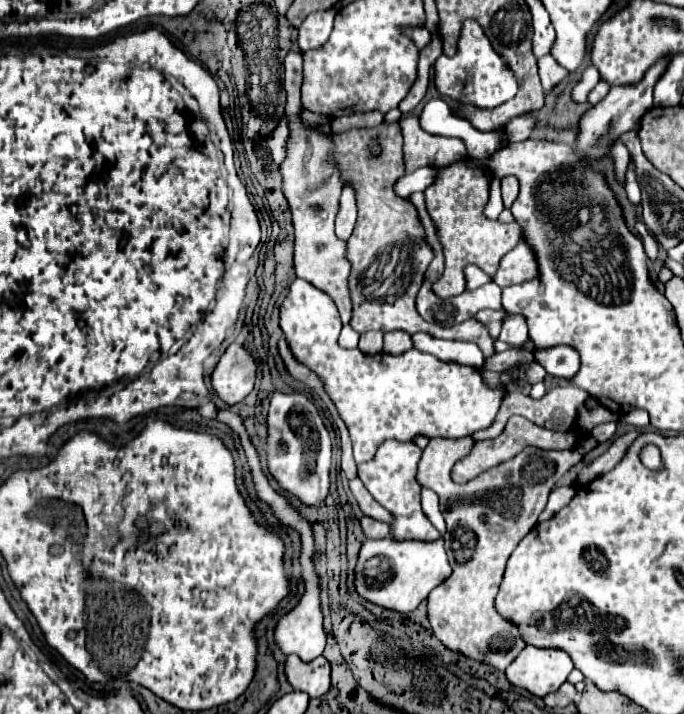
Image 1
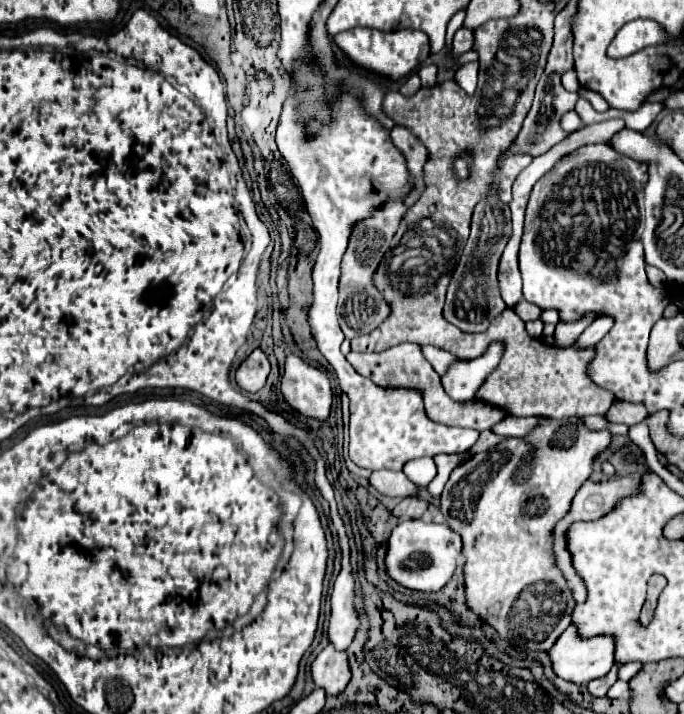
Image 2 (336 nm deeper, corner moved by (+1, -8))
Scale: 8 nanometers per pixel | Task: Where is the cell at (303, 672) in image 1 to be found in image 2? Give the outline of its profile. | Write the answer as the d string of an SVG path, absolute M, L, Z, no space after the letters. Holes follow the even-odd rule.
M329 644L315 658L311 672L313 672L315 686L325 688L327 696L337 696L345 690L345 686L351 680L349 656L345 650L335 650L333 644Z

